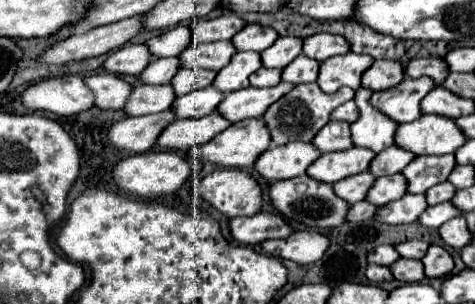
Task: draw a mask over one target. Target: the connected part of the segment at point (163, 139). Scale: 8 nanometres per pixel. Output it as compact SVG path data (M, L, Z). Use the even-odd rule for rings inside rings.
M212 112L198 120L178 118L158 136L156 144L164 150L190 150L194 146L210 142L216 134L220 134L228 126L230 122L220 112Z

